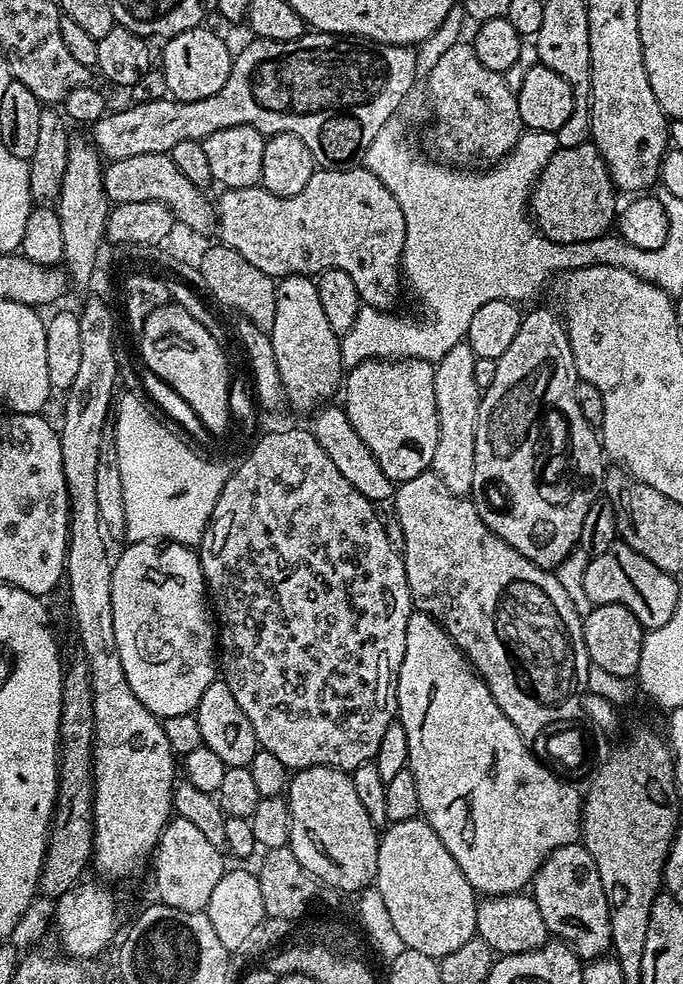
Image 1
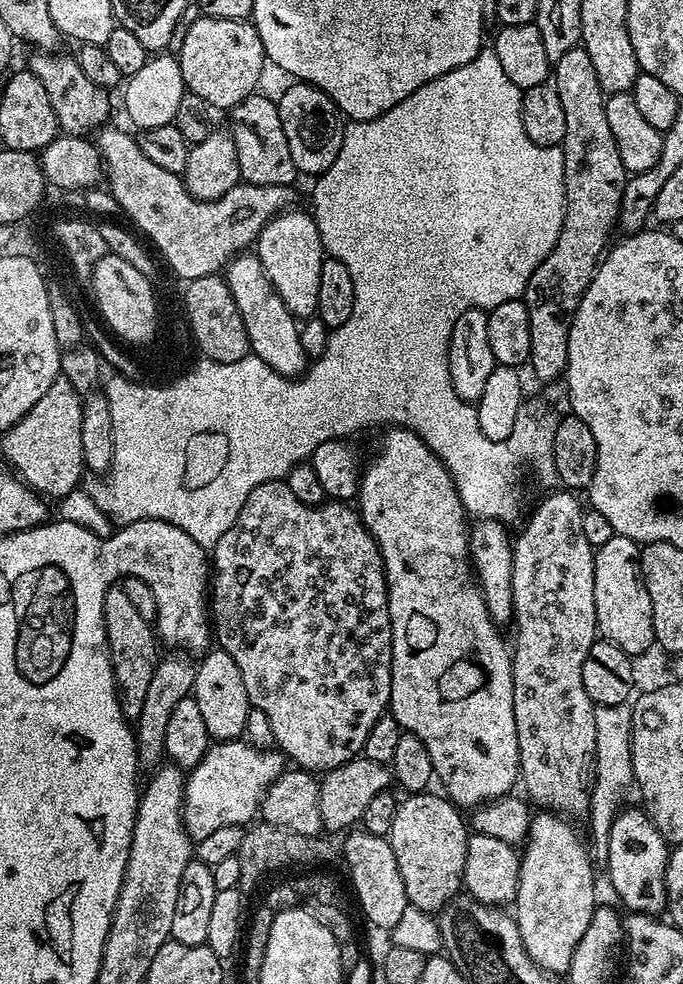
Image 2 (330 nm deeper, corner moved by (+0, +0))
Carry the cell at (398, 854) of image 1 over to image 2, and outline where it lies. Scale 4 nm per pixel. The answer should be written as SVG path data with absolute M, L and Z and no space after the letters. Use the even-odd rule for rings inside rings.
M412 794L401 799L396 805L394 826L390 833L390 843L394 858L398 858L398 874L402 874L402 886L406 886L406 898L411 907L426 910L433 914L461 891L466 866L466 846L470 835L469 825L460 815L461 809L443 795Z

